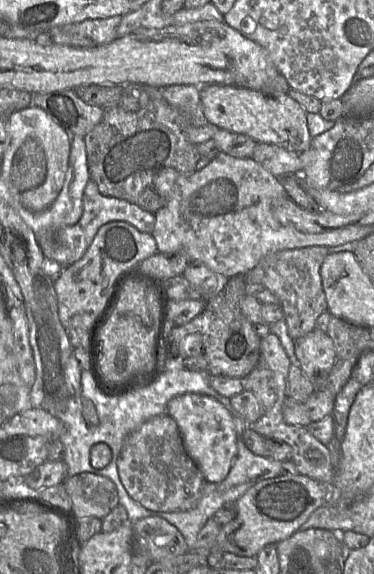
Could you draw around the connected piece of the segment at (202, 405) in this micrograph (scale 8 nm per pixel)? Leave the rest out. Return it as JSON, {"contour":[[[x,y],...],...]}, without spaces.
{"contour":[[[185,393],[169,400],[167,413],[175,420],[183,447],[205,481],[223,481],[237,455],[236,430],[231,413],[214,398],[197,393]]]}

